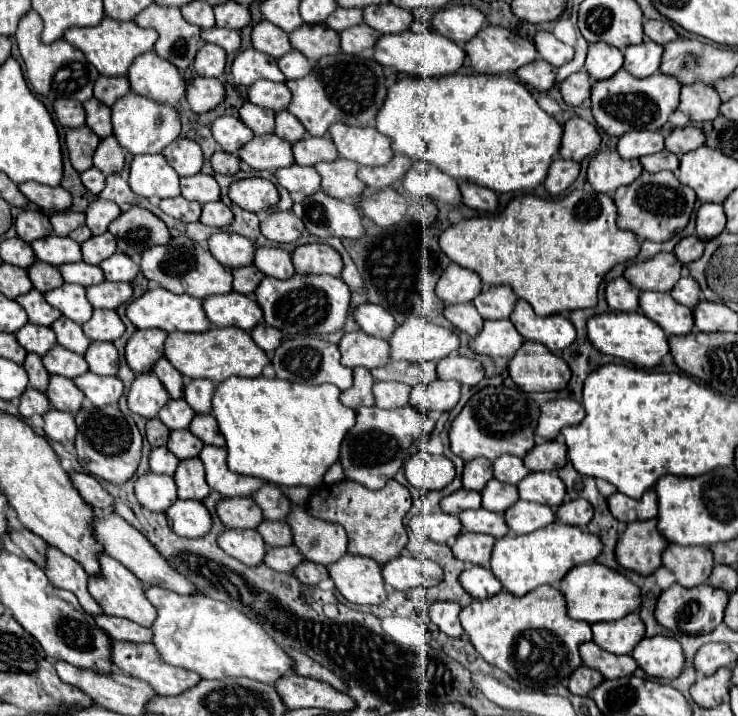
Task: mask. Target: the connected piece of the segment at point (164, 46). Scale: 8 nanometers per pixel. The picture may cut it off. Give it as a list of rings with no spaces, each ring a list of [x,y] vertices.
[[[150,4],[146,10],[134,16],[134,22],[138,26],[152,26],[158,32],[154,52],[172,62],[180,72],[194,62],[200,44],[200,28],[188,24],[182,18],[180,8]]]

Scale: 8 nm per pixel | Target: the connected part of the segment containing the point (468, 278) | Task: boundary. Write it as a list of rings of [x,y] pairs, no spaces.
[[[450,264],[436,282],[436,296],[444,304],[472,302],[480,290],[482,282],[478,274],[468,268],[460,268],[458,264]]]

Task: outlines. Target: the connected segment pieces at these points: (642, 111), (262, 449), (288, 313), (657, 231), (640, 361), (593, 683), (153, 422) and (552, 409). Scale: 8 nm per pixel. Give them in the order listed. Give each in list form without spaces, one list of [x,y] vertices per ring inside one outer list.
[[[618,70],[606,80],[598,80],[590,88],[590,110],[594,122],[610,136],[622,136],[630,130],[662,130],[668,116],[678,108],[680,84],[676,78],[656,72],[648,78],[634,78],[626,70]]]
[[[232,376],[216,384],[216,392],[212,398],[212,414],[218,422],[220,432],[226,438],[228,468],[236,474],[256,476],[264,482],[272,482],[278,486],[308,486],[308,488],[320,486],[326,470],[334,462],[338,462],[344,432],[350,430],[352,424],[356,422],[354,410],[342,406],[338,396],[340,390],[332,384],[308,386],[264,376],[256,378]]]
[[[294,274],[288,280],[266,276],[254,290],[254,298],[264,312],[266,324],[288,334],[296,334],[296,328],[300,334],[308,336],[336,332],[338,328],[342,328],[346,314],[350,310],[350,290],[336,276]]]
[[[642,172],[640,178],[636,178],[628,186],[620,186],[614,194],[614,204],[618,210],[616,224],[622,230],[630,230],[642,240],[652,240],[652,242],[666,242],[672,238],[674,232],[682,230],[690,214],[694,210],[694,200],[696,194],[692,188],[684,186],[678,182],[678,178],[672,172]]]
[[[604,312],[598,316],[592,316],[586,320],[586,332],[588,340],[594,348],[598,348],[602,354],[618,356],[638,368],[654,368],[660,364],[662,356],[670,352],[668,348],[668,336],[656,322],[650,318],[644,318],[640,312]]]
[[[578,666],[570,678],[568,678],[568,688],[572,694],[578,694],[578,696],[588,696],[600,682],[602,682],[602,674],[598,674],[596,670],[588,668],[588,666]]]
[[[150,418],[146,422],[146,438],[150,442],[150,446],[164,446],[168,440],[170,430],[158,420],[158,418]]]
[[[570,398],[548,400],[540,406],[540,418],[536,434],[544,440],[554,440],[560,434],[560,428],[580,424],[584,418],[584,406]]]

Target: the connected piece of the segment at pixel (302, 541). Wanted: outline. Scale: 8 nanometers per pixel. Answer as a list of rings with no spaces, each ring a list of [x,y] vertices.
[[[292,506],[292,510],[290,510],[286,522],[288,522],[290,530],[292,530],[292,540],[294,540],[294,544],[298,546],[298,550],[302,552],[302,556],[304,556],[306,560],[312,560],[312,562],[330,566],[332,562],[340,560],[340,558],[346,554],[348,538],[346,538],[346,532],[344,532],[344,528],[342,528],[340,524],[332,524],[332,522],[314,518],[314,516],[310,516],[302,506]]]

